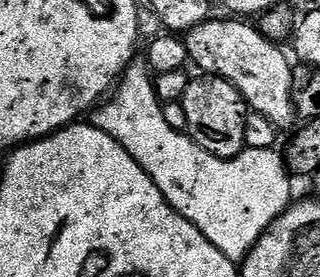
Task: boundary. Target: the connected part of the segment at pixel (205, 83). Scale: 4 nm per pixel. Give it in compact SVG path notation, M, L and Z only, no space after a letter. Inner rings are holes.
M198 75L191 80L188 91L184 91L181 103L186 120L185 132L197 145L204 147L204 151L228 158L246 148L244 131L248 106L235 85L222 77Z

